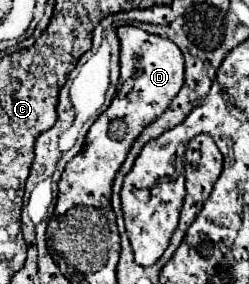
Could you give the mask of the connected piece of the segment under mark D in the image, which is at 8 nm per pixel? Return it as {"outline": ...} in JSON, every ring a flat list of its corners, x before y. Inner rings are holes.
{"outline":[[123,25,117,29,121,41,121,83,133,79,135,85,127,97,117,97,107,111,99,115,93,127,87,133,85,147,75,155,59,181,59,197,55,207,55,219,63,219,71,209,85,205,95,207,97,211,111,213,111,183,127,159,131,143,141,135,141,131,151,125,173,101,179,89,185,83,185,61,181,49,159,35,147,33,133,25],[119,121,119,123,117,123]]}

